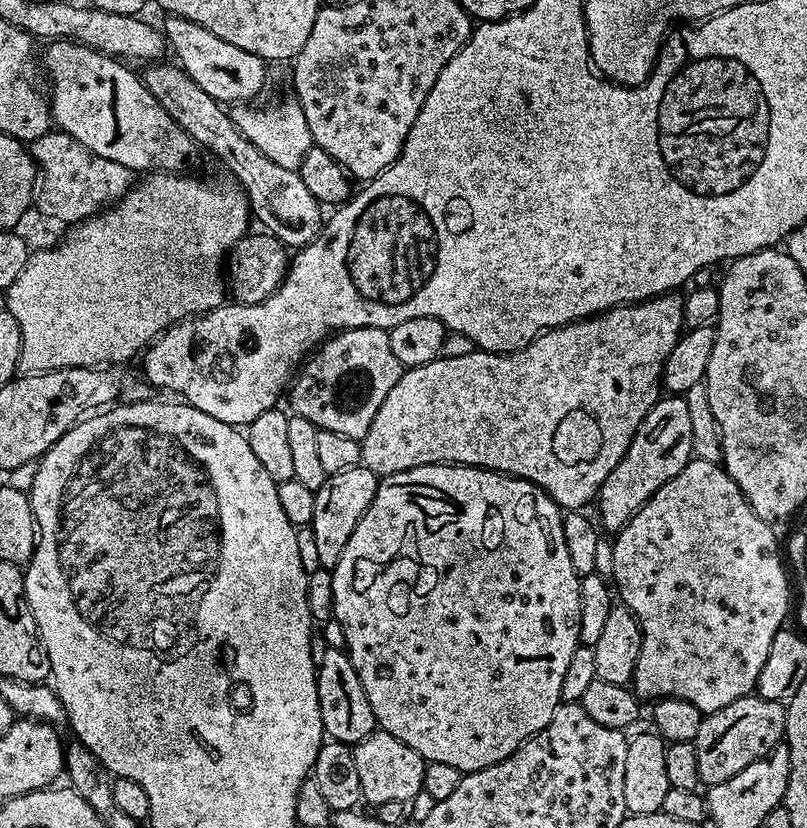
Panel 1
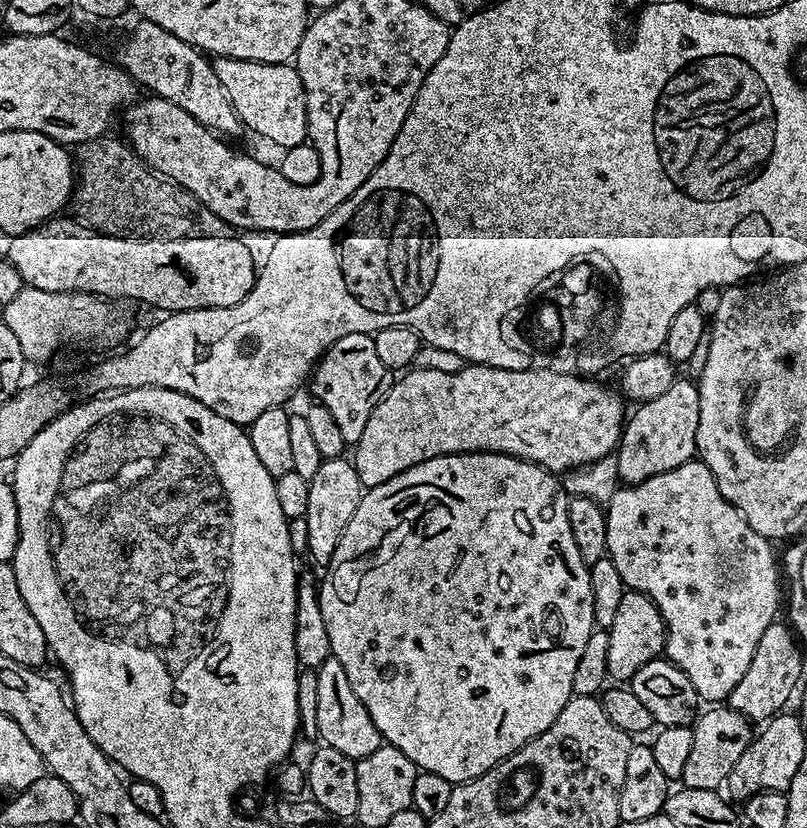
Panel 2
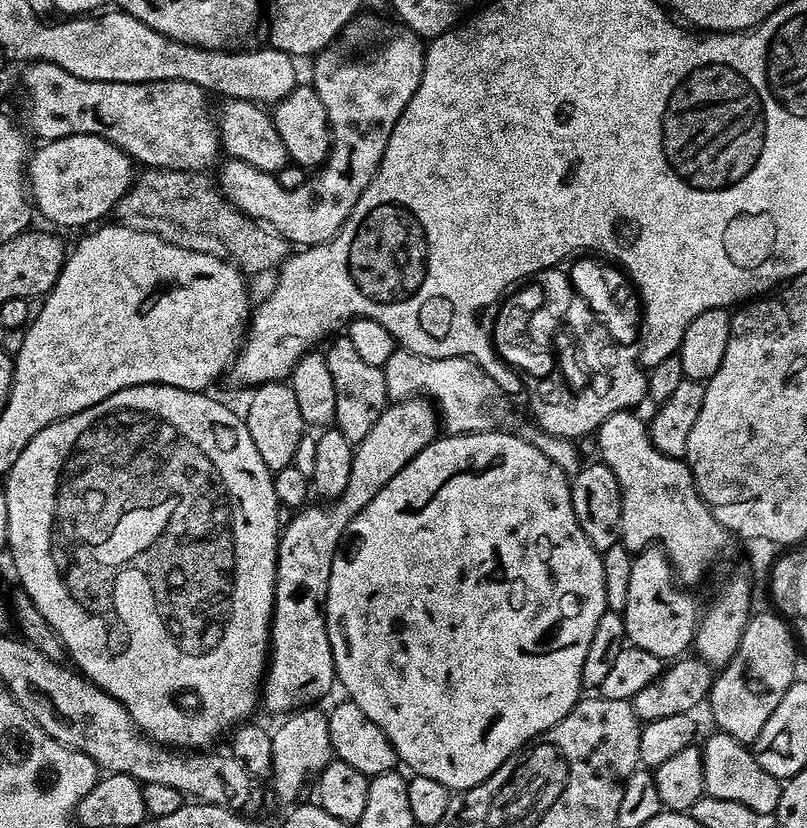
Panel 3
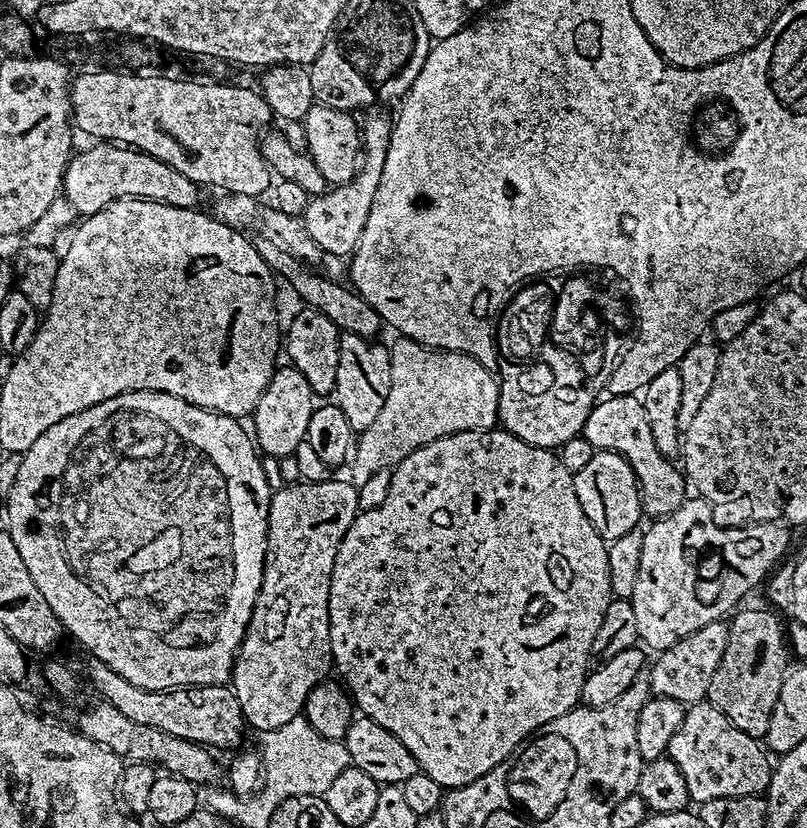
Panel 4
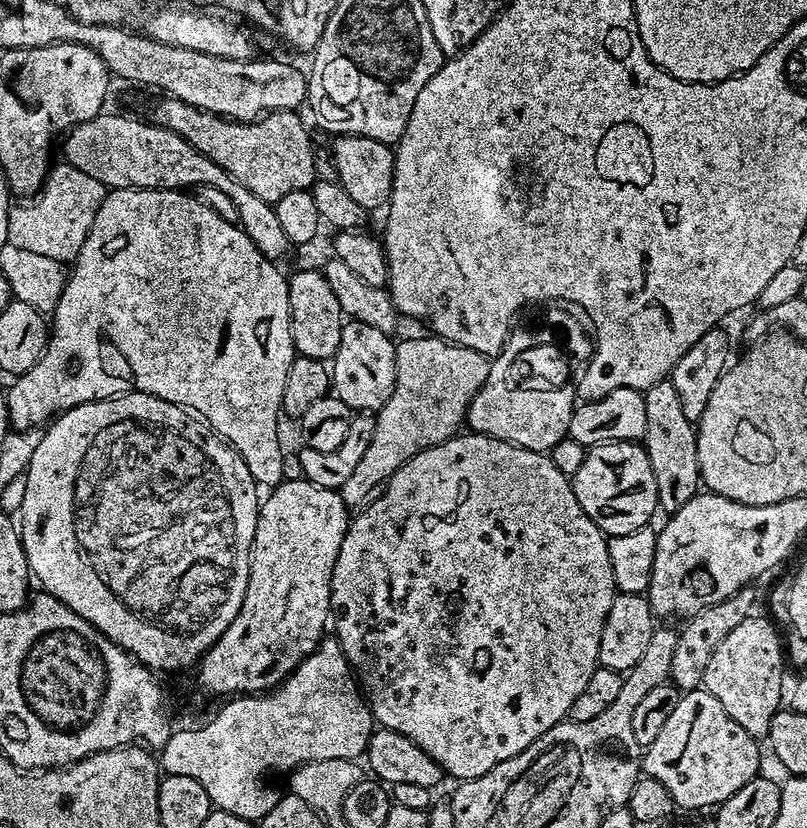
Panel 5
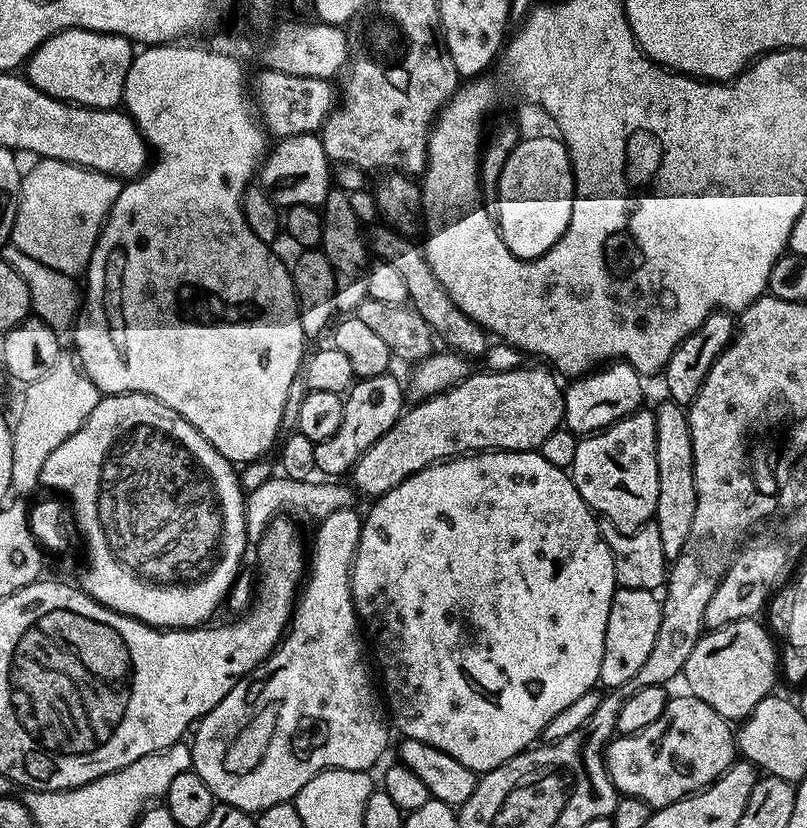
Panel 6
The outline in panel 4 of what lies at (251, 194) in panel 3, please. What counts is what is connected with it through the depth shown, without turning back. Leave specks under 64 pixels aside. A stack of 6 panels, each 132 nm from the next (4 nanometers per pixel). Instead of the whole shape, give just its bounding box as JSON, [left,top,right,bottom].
[302,114,393,258]

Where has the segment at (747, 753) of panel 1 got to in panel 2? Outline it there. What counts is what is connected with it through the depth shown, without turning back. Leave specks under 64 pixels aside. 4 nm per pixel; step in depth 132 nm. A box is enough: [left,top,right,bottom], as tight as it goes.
[680,706,754,790]

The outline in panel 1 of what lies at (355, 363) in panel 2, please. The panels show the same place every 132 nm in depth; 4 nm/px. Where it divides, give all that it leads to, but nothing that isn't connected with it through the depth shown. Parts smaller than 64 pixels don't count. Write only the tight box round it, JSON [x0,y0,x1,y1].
[290,328,401,441]

